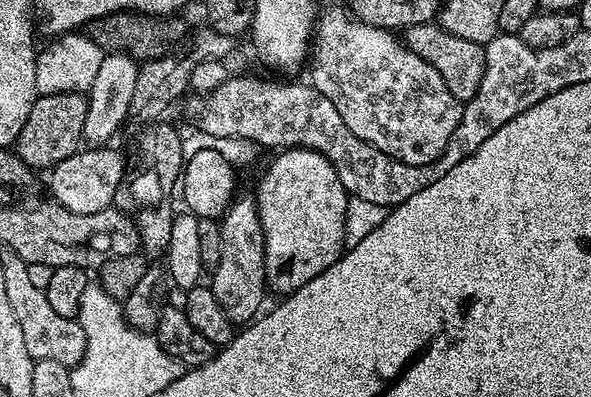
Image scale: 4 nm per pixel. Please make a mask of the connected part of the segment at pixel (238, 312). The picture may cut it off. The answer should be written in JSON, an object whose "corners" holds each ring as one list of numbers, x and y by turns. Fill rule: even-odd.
{"corners":[[233,198,219,220,222,237,222,257,210,273,210,286,218,305,234,325,247,325,261,314,266,292,266,261,264,260,264,234,255,198]]}

